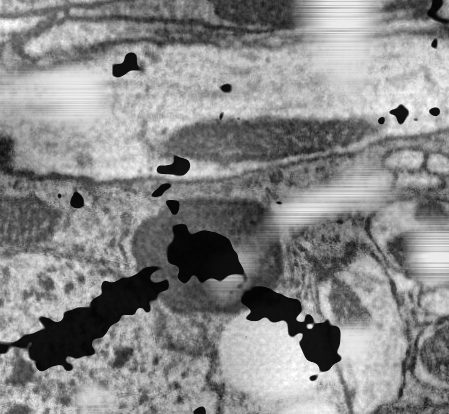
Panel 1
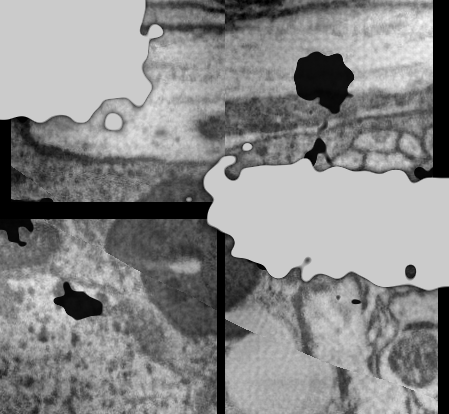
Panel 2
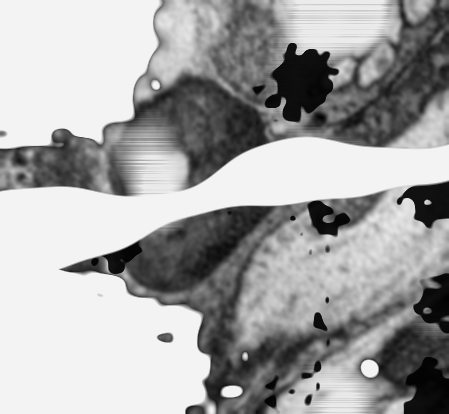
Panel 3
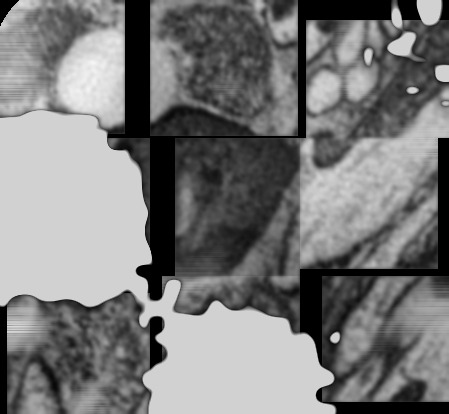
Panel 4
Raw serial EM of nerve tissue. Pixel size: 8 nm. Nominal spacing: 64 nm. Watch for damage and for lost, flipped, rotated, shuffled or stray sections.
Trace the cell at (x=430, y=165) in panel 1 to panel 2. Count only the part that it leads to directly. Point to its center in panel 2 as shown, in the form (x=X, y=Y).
(x=409, y=144)

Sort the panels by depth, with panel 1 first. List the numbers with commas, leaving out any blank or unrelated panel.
1, 2, 3, 4

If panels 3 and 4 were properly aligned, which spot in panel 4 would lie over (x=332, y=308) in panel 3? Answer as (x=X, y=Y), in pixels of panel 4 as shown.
(x=328, y=257)

